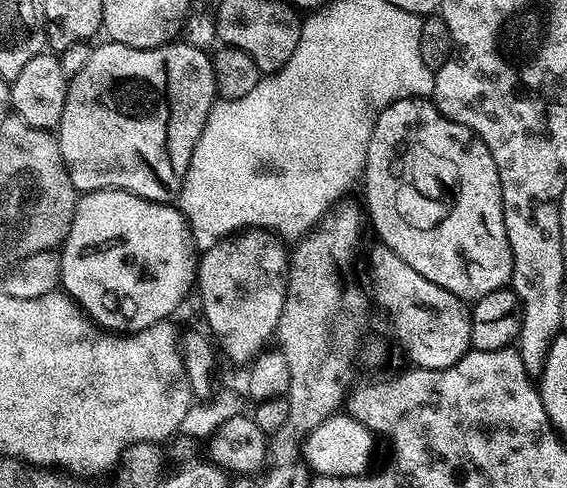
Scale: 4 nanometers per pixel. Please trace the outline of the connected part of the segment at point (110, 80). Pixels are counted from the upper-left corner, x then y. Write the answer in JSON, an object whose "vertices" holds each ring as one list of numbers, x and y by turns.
{"vertices":[[110,40,104,41,104,46,95,46,89,56,89,64,81,68,81,72,75,74,67,87,67,99,65,108,61,112,61,120,57,127,57,137,59,139,59,151,63,157,63,162,67,166,69,176,73,180,76,191,90,192,93,190,124,190,130,194,136,194,146,200,146,202,166,202,174,203,179,197,183,181,187,175,189,162,193,156,193,150,197,148,197,140,207,123,207,117,211,107,217,101,215,90,215,72,212,66,212,59,208,51,198,50,182,40,172,40,166,46,155,46,152,50,142,50,126,46,120,42]]}

